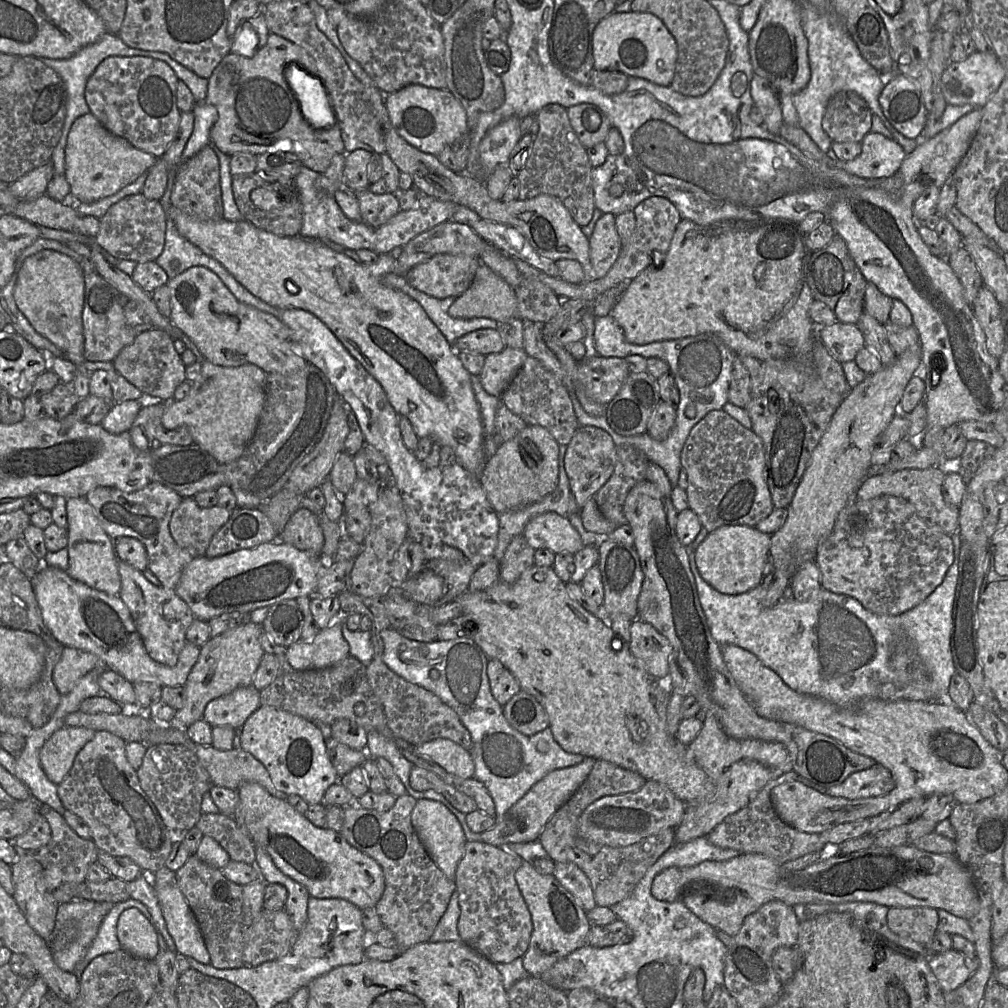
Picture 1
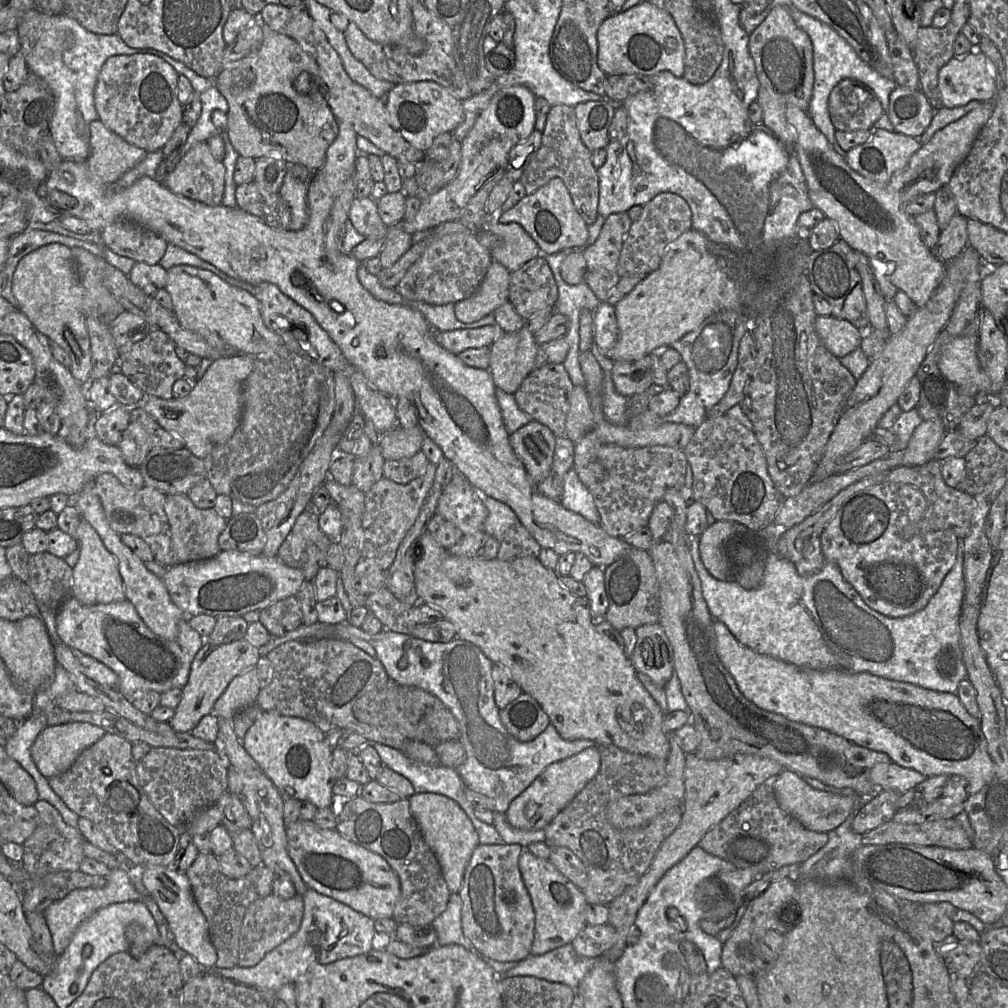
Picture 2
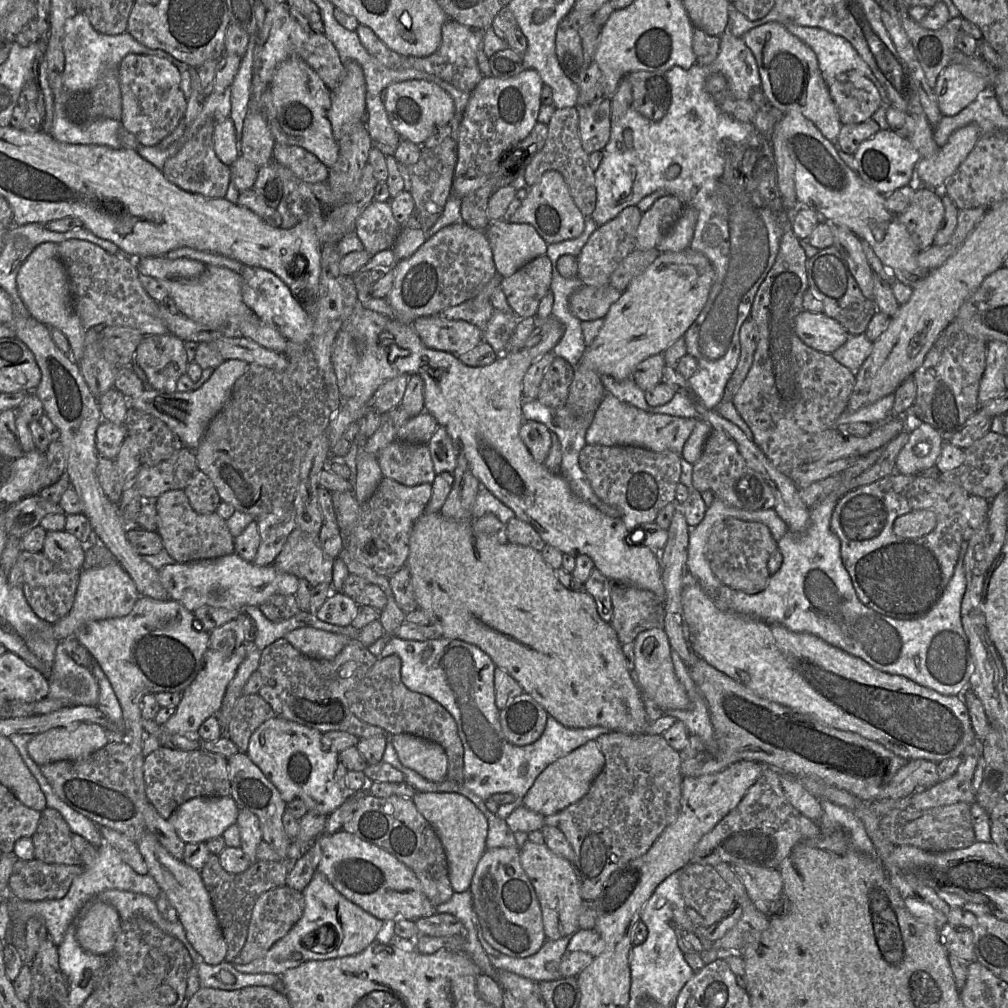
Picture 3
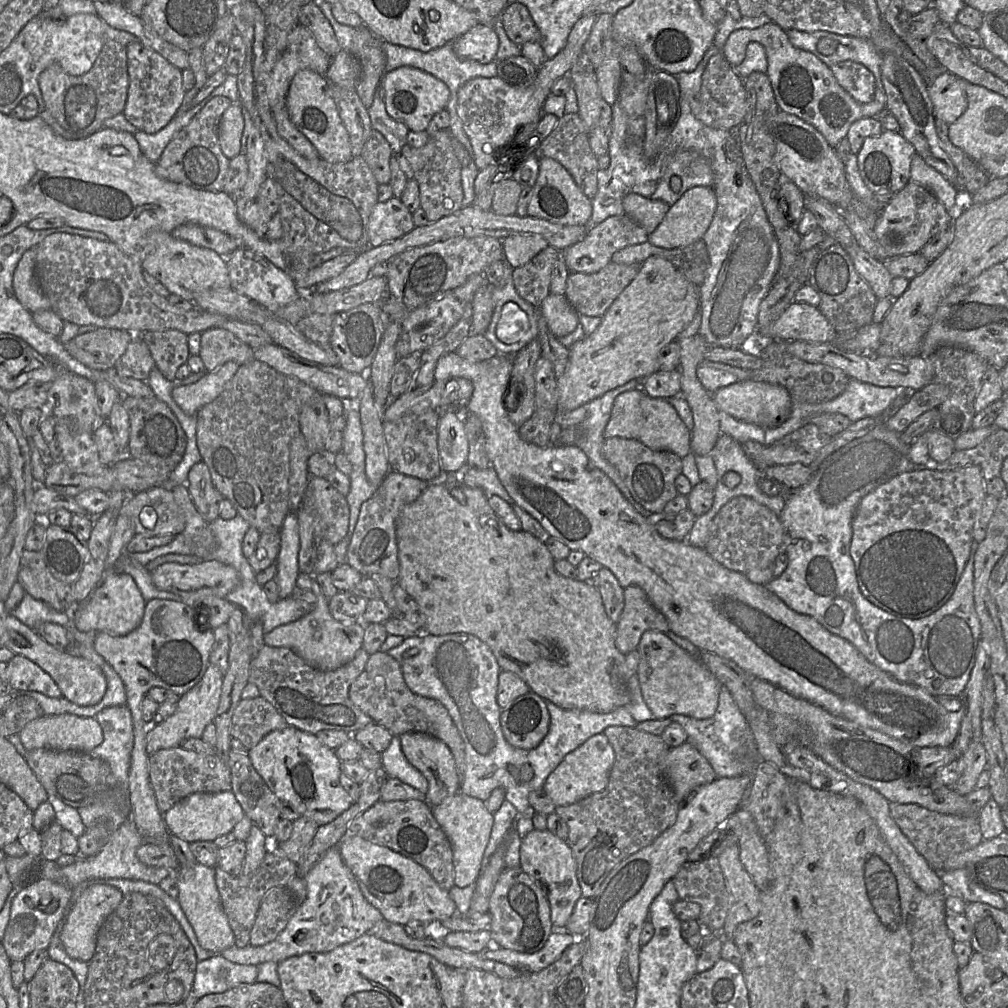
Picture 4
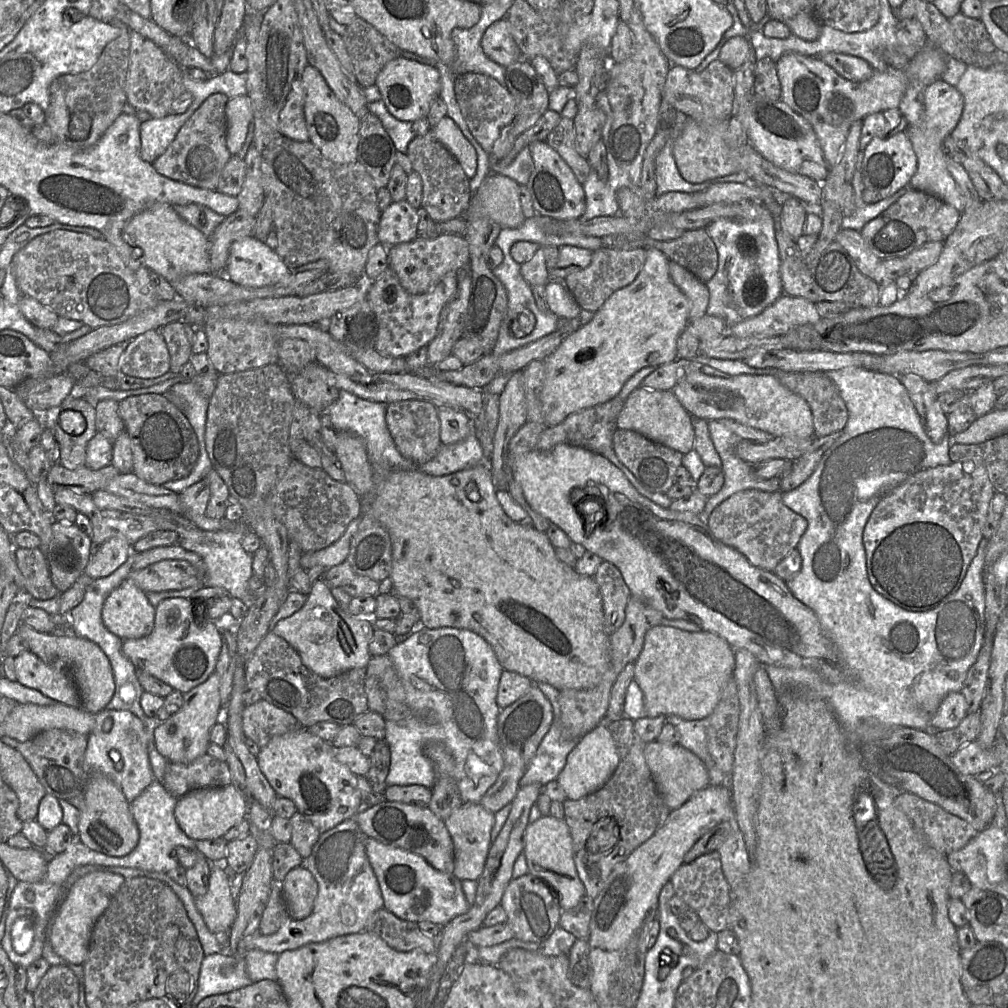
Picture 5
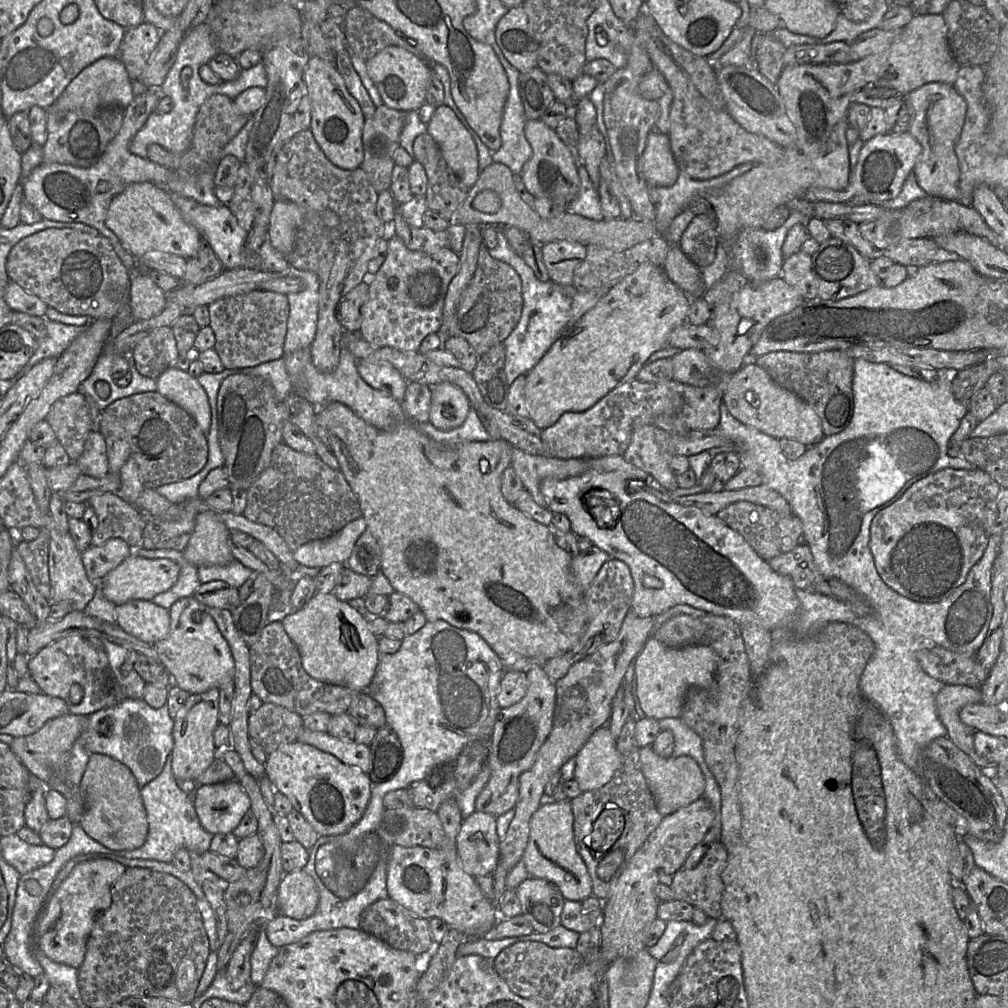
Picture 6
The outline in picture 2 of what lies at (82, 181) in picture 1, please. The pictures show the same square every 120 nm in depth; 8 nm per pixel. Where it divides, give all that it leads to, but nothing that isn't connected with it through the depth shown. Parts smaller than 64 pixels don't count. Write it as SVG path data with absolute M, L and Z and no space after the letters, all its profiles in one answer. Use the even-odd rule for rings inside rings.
M99 120L92 121L89 124L89 131L90 152L86 159L86 164L90 173L96 176L103 184L115 184L124 173L134 168L146 157L147 152L145 150L129 144L107 129Z

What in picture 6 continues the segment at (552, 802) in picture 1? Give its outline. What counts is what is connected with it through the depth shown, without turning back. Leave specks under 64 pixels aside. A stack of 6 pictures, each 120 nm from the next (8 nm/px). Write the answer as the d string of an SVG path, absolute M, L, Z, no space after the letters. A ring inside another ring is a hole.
M608 726L598 728L574 759L573 780L582 792L599 789L607 784L620 767L616 740Z

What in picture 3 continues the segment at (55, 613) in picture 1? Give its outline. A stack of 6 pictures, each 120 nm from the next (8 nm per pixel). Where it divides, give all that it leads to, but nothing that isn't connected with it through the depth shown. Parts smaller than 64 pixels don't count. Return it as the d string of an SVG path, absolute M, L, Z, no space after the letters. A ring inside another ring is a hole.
M140 597L128 615L86 622L77 629L73 636L87 649L101 668L120 703L123 714L122 733L131 748L133 777L140 794L145 793L144 755L142 753L145 730L140 711L140 701L147 694L160 692L182 693L195 679L201 667L201 660L209 649L210 633L195 630L193 621L193 612L187 610L175 600L158 601L149 597Z

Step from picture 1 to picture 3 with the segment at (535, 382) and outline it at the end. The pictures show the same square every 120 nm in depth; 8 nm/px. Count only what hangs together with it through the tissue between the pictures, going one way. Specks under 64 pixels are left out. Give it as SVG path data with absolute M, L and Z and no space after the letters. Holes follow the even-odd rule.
M555 356L544 374L536 400L551 408L565 406L575 368L564 358Z

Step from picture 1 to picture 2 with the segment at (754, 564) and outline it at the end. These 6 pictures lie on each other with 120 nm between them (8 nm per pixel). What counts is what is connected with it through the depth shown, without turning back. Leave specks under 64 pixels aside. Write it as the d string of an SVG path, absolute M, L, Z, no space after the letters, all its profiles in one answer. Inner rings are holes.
M714 521L699 536L699 554L709 574L717 580L733 580L733 567L727 554L727 544L748 532L742 524L733 521Z

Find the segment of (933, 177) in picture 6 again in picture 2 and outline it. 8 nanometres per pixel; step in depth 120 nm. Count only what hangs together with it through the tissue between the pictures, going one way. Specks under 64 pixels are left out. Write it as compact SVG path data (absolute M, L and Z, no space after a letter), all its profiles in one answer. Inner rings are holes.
M975 49L963 57L953 57L938 73L942 107L955 108L970 101L991 102L996 96L995 77L988 58Z

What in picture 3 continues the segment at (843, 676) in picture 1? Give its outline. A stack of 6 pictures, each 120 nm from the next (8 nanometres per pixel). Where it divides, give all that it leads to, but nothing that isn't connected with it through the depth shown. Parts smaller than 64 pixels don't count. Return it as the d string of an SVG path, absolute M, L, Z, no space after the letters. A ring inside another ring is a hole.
M836 493L828 494L822 501L809 508L810 523L803 533L787 531L777 542L783 556L780 569L770 575L766 587L755 594L732 589L715 576L706 558L705 548L715 523L711 522L710 507L707 508L703 520L690 529L687 570L689 575L708 592L720 609L730 609L734 612L753 616L768 623L775 623L798 633L815 635L828 644L861 658L880 671L904 676L922 686L930 688L947 696L962 698L963 691L968 687L973 672L973 661L969 648L969 640L961 622L961 603L966 590L964 558L968 541L961 543L960 554L953 576L944 589L937 604L923 617L909 620L880 614L863 604L858 598L851 578L845 569L840 551L840 540L830 528L833 510L839 500Z

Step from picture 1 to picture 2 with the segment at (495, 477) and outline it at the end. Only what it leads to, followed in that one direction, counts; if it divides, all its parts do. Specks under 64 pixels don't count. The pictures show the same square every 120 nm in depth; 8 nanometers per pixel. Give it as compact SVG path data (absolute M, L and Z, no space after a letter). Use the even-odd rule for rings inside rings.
M531 421L509 436L509 442L534 484L550 473L555 450L555 435L545 425Z

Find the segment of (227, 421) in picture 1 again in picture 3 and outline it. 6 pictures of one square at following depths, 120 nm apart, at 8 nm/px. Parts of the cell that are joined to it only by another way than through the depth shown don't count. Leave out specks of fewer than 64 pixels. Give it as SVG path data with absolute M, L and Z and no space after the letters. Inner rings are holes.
M239 359L225 360L213 370L209 379L198 389L188 392L163 393L154 389L128 399L129 405L163 421L181 440L184 447L195 451L210 423L229 401L234 383L242 376L248 363Z

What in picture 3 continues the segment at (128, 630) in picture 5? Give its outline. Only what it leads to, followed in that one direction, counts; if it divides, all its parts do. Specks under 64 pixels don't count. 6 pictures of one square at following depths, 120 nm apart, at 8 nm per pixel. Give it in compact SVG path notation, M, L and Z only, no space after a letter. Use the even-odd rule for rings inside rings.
M117 562L108 563L89 569L83 568L79 573L74 604L70 612L61 620L52 624L54 638L62 641L73 637L77 629L89 621L119 618L128 615L140 598L136 586L130 576Z

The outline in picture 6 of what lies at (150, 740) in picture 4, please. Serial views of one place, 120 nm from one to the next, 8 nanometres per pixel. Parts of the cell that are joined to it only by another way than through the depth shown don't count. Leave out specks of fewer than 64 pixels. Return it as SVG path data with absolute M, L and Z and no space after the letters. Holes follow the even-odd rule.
M213 687L200 694L190 694L174 718L172 731L172 773L176 780L196 780L218 757L214 731L219 724L219 689Z

